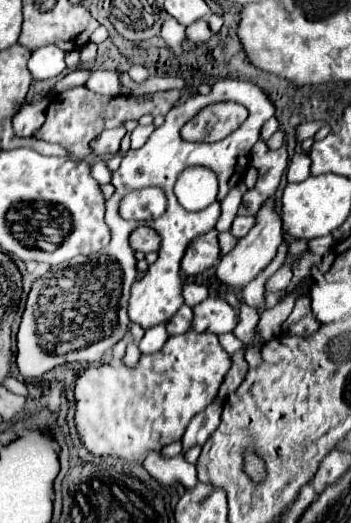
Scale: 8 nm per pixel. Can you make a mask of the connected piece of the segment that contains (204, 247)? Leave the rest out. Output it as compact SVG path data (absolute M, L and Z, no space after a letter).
M211 229L205 235L199 235L189 243L181 259L181 269L185 275L199 275L205 269L213 267L217 261L219 261L217 231Z

